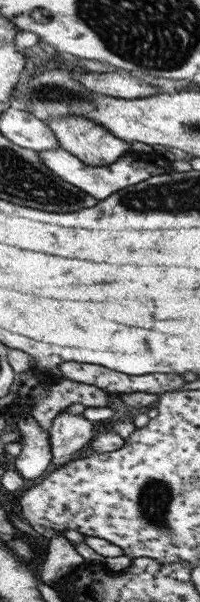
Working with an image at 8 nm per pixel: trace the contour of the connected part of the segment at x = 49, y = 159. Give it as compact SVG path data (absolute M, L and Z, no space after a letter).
M59 147L52 150L38 151L41 163L57 177L61 177L65 183L85 191L87 195L95 197L95 199L105 199L109 193L115 193L128 185L135 185L144 179L153 177L154 175L161 175L173 171L171 164L163 156L152 152L133 151L125 153L119 159L115 159L113 163L101 167L89 167L85 163L81 163L77 157L71 155Z

